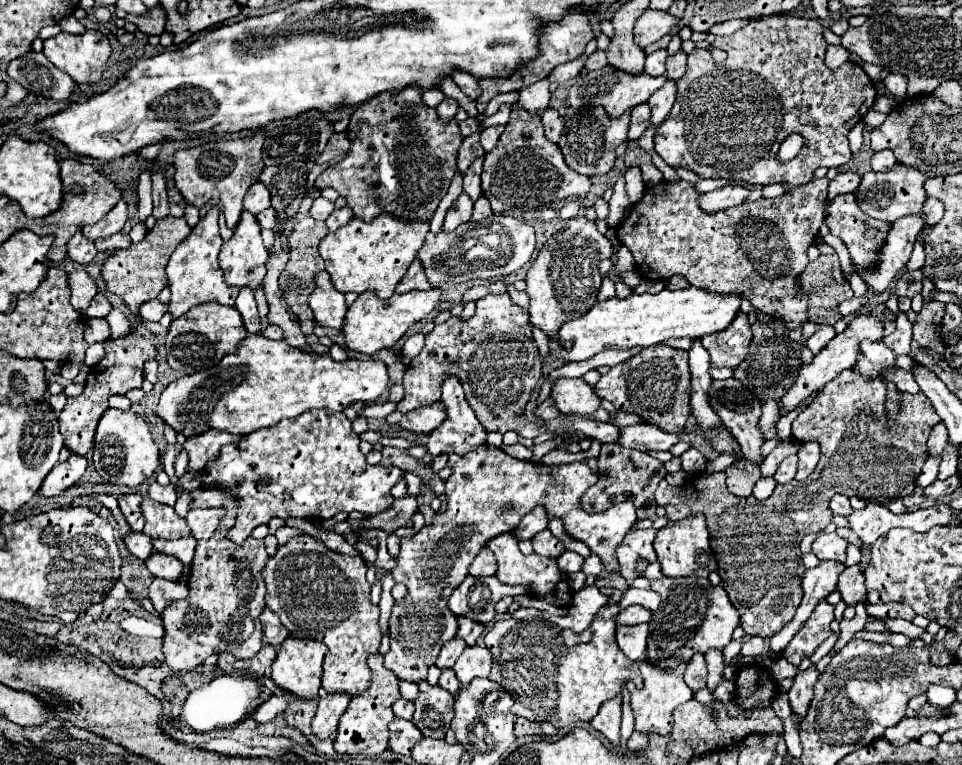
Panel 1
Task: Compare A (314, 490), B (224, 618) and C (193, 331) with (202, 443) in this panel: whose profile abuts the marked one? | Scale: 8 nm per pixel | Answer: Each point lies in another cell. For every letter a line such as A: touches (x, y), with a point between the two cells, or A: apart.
A: touches (218, 453)
B: touches (193, 469)
C: apart

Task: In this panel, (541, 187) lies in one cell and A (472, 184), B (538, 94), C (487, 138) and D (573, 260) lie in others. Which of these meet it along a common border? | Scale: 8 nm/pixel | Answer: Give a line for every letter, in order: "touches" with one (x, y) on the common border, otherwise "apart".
A: touches (480, 177)
B: touches (528, 111)
C: touches (497, 141)
D: apart

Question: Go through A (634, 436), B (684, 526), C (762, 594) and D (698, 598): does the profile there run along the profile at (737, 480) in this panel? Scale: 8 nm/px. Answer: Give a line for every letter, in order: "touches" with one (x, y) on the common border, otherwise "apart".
A: apart
B: apart
C: touches (730, 492)
D: apart

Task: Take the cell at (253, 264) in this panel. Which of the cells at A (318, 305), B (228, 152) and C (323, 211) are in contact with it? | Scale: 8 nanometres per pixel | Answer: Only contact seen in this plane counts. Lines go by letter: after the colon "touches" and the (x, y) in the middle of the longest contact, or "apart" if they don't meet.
A: apart
B: touches (239, 221)
C: apart

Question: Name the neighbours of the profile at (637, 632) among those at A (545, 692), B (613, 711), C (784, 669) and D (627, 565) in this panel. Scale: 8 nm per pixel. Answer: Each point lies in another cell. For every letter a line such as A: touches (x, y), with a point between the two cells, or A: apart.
A: touches (621, 650)
B: apart
C: apart
D: apart

